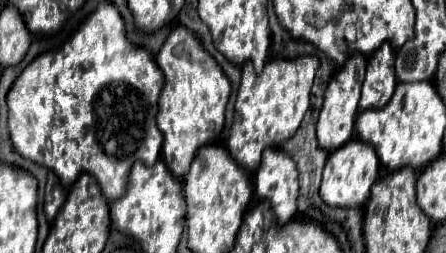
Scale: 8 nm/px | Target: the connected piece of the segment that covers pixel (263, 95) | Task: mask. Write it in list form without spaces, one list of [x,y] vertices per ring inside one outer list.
[[[315,56],[299,60],[271,60],[265,64],[261,75],[255,73],[251,62],[242,65],[241,88],[237,92],[235,120],[229,136],[229,152],[237,166],[245,168],[247,172],[257,172],[261,166],[263,150],[281,146],[297,132],[309,108],[317,68],[319,60]]]

